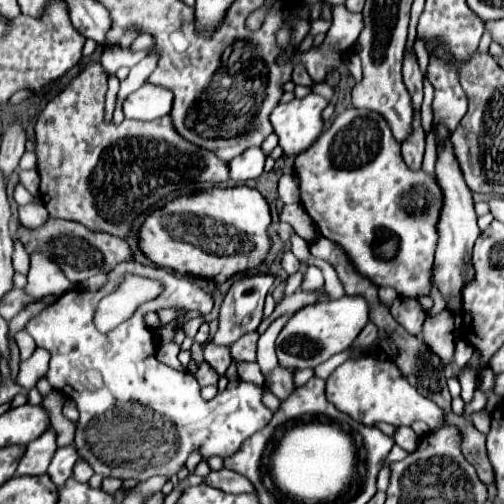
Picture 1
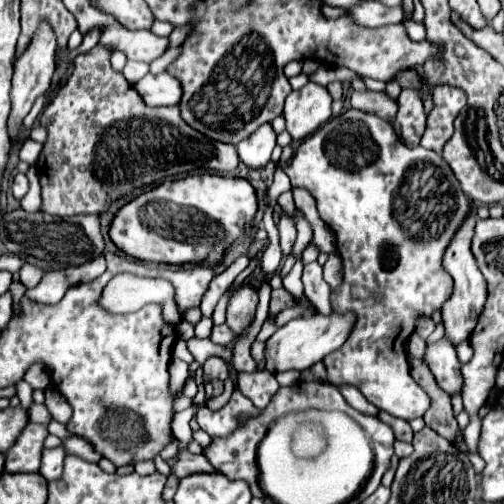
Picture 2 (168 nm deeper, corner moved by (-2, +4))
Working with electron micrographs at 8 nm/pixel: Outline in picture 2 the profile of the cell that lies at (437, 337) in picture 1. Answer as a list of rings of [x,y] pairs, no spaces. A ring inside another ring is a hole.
[[[440,339],[436,345],[430,345],[424,355],[424,363],[430,367],[438,387],[442,387],[450,397],[462,391],[462,373],[460,361],[456,357],[456,347],[450,341]]]

